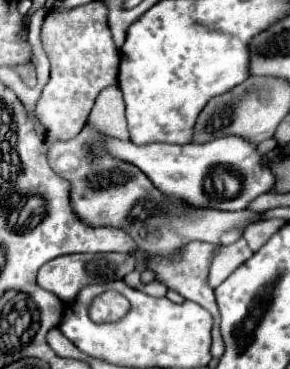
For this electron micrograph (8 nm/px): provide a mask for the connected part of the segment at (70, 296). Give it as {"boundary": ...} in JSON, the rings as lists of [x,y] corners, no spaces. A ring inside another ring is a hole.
{"boundary":[[[72,254],[60,256],[44,264],[38,272],[38,286],[48,292],[54,292],[64,304],[72,304],[78,292],[88,284],[100,284],[108,280],[120,280],[136,268],[136,260],[126,254]]]}

